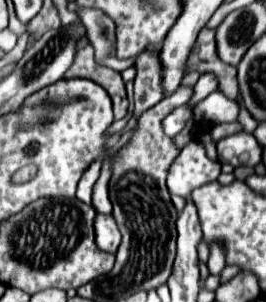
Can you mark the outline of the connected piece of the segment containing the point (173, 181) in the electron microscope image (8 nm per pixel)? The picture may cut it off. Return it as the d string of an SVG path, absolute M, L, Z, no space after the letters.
M191 138L169 168L167 188L171 194L179 194L185 198L195 188L217 180L219 174L221 164L207 158L201 138Z

